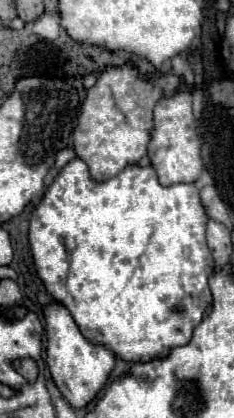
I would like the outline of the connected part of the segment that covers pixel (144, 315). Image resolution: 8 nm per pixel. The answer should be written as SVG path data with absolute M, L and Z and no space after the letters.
M76 157L62 167L58 177L46 189L42 201L36 205L32 219L30 219L28 239L30 239L30 251L32 251L32 259L34 259L38 277L44 281L48 293L72 313L82 335L94 343L106 345L118 357L134 363L134 361L150 361L156 357L166 357L166 353L172 347L186 345L190 341L196 325L202 321L208 305L212 303L212 295L208 289L208 275L214 267L214 259L212 259L212 253L210 253L208 241L206 241L206 223L208 223L208 213L200 201L200 191L194 183L174 183L174 185L164 187L164 185L160 185L158 173L152 165L146 165L146 167L128 165L116 177L98 183L90 177L88 165Z

